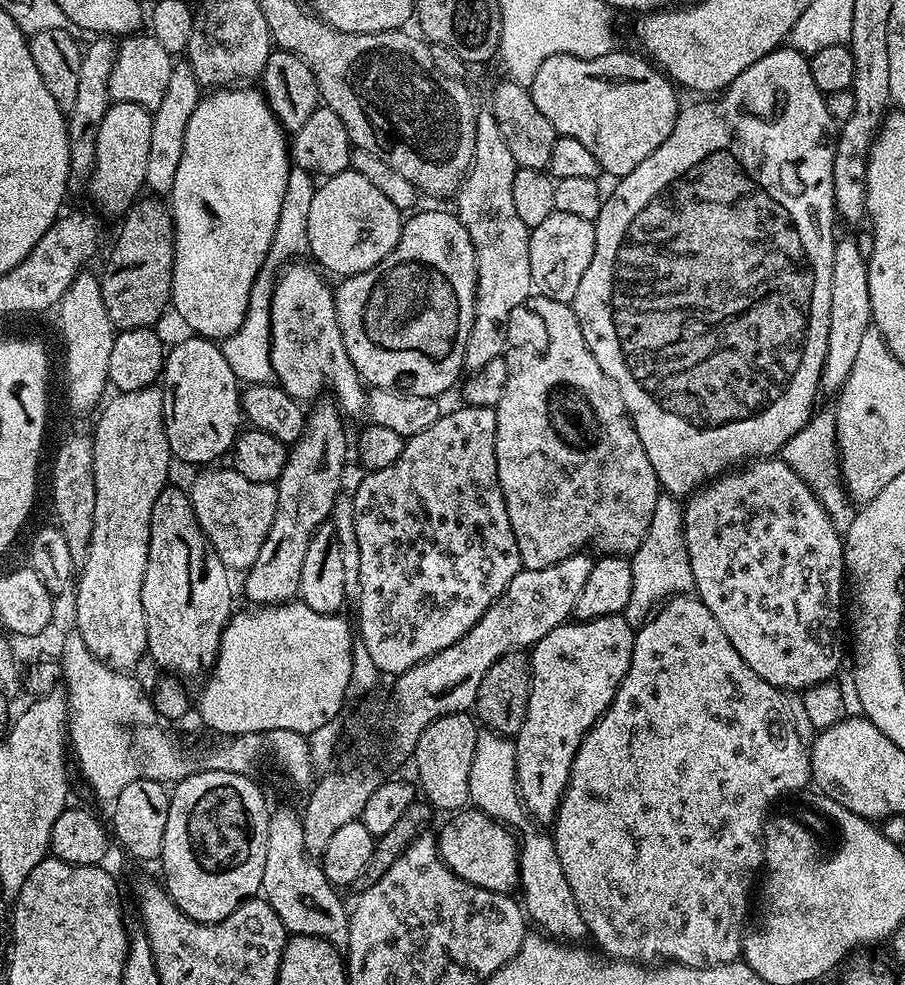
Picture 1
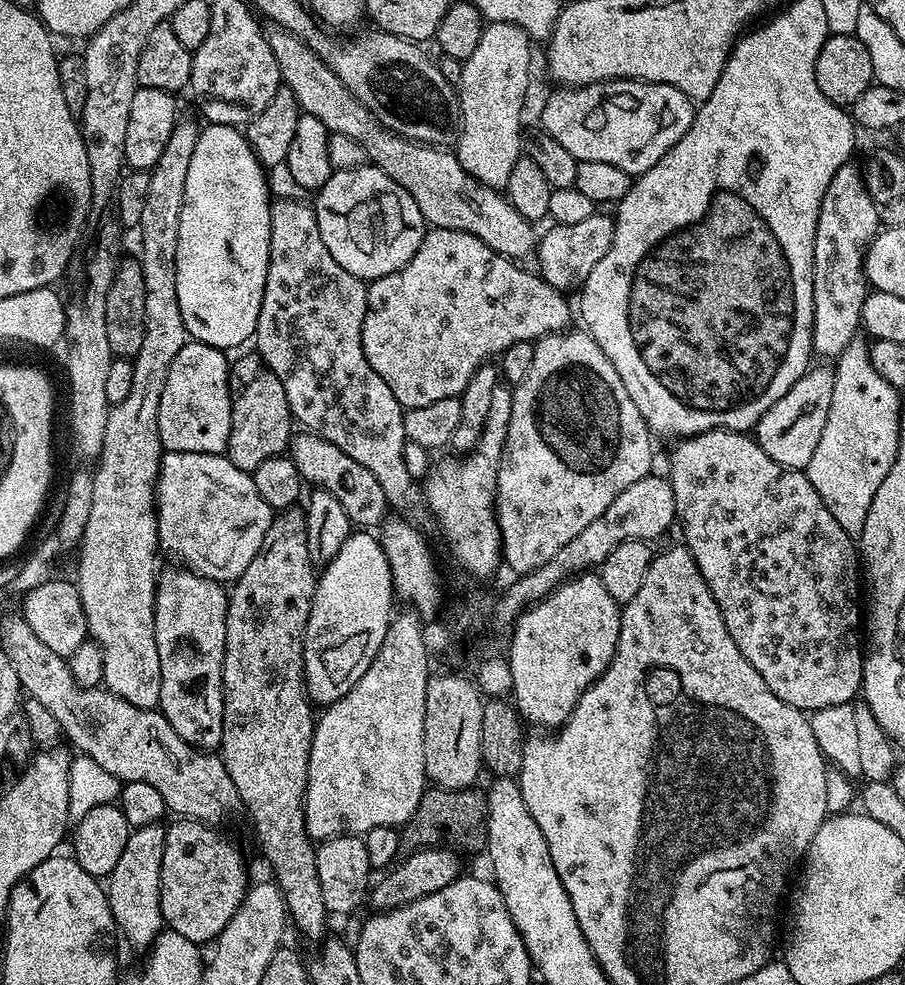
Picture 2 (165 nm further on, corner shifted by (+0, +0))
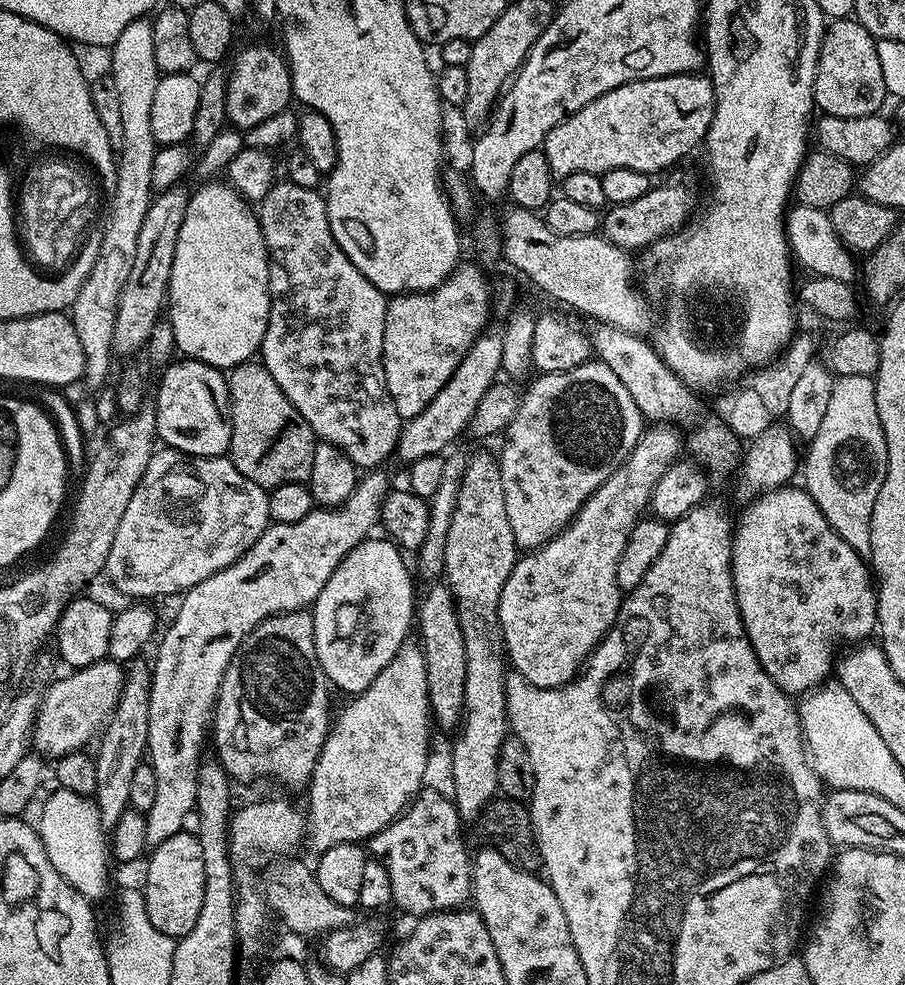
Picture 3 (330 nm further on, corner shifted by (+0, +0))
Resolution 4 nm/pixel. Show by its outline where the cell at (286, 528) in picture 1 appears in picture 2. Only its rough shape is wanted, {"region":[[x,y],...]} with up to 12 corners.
{"region":[[305,509],[231,585],[219,757],[294,928],[330,914],[304,817],[317,721]]}

